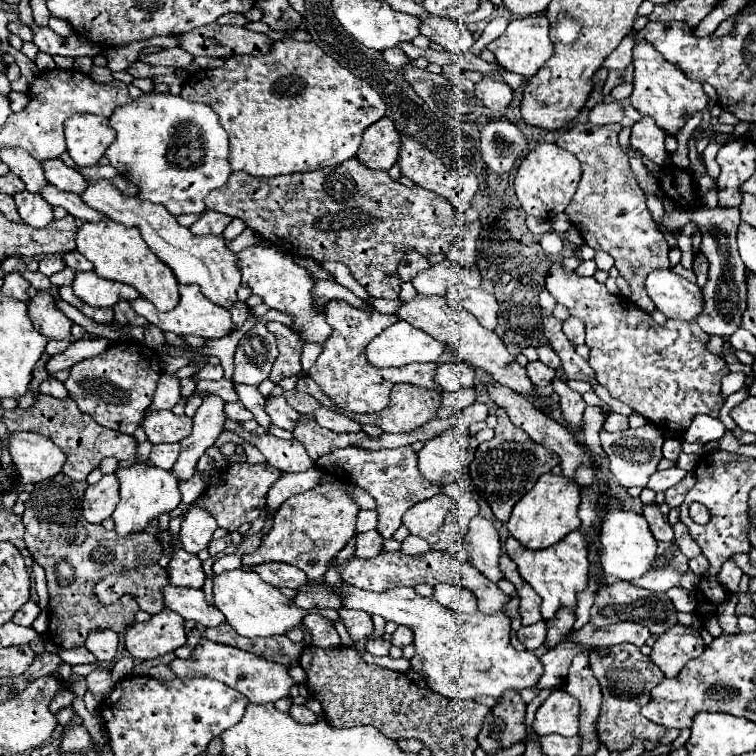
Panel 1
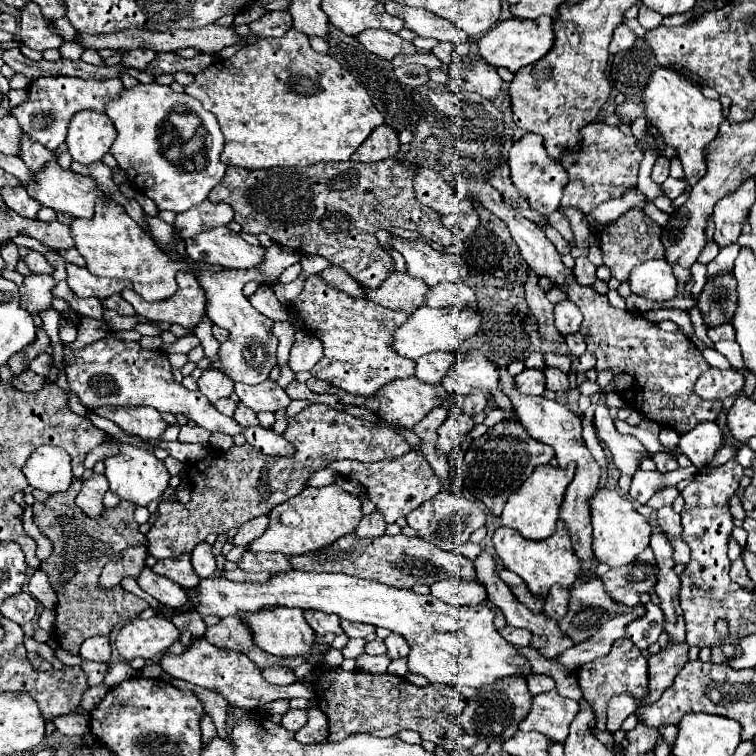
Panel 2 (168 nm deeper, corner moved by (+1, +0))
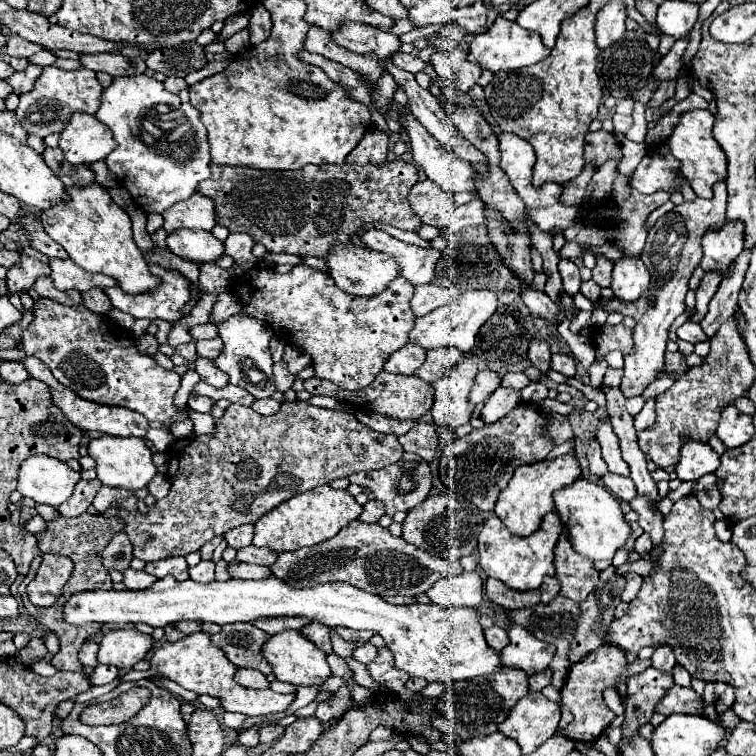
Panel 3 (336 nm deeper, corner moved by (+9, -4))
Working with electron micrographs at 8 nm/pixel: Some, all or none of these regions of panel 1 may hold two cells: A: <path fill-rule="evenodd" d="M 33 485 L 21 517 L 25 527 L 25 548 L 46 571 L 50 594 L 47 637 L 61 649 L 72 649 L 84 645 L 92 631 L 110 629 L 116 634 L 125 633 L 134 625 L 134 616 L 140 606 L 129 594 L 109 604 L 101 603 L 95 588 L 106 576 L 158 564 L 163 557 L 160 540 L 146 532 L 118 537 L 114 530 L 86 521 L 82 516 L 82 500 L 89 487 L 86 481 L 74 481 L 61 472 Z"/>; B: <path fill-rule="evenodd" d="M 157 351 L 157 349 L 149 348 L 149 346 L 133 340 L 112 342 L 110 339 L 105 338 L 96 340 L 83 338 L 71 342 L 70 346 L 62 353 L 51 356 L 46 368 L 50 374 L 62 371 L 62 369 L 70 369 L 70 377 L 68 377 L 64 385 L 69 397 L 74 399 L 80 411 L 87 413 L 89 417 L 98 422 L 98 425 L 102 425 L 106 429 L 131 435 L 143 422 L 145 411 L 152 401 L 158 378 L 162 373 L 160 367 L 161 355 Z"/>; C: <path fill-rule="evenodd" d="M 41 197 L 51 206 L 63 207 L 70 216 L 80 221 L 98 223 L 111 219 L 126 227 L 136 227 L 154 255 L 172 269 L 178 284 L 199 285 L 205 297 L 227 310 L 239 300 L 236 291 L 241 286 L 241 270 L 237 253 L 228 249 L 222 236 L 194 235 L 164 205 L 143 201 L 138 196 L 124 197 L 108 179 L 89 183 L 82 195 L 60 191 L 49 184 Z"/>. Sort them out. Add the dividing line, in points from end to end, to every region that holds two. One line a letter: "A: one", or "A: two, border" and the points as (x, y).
A: one
B: two, border (113, 342), (100, 355), (93, 359), (82, 360), (70, 369)
C: two, border (79, 196), (94, 208), (109, 218)

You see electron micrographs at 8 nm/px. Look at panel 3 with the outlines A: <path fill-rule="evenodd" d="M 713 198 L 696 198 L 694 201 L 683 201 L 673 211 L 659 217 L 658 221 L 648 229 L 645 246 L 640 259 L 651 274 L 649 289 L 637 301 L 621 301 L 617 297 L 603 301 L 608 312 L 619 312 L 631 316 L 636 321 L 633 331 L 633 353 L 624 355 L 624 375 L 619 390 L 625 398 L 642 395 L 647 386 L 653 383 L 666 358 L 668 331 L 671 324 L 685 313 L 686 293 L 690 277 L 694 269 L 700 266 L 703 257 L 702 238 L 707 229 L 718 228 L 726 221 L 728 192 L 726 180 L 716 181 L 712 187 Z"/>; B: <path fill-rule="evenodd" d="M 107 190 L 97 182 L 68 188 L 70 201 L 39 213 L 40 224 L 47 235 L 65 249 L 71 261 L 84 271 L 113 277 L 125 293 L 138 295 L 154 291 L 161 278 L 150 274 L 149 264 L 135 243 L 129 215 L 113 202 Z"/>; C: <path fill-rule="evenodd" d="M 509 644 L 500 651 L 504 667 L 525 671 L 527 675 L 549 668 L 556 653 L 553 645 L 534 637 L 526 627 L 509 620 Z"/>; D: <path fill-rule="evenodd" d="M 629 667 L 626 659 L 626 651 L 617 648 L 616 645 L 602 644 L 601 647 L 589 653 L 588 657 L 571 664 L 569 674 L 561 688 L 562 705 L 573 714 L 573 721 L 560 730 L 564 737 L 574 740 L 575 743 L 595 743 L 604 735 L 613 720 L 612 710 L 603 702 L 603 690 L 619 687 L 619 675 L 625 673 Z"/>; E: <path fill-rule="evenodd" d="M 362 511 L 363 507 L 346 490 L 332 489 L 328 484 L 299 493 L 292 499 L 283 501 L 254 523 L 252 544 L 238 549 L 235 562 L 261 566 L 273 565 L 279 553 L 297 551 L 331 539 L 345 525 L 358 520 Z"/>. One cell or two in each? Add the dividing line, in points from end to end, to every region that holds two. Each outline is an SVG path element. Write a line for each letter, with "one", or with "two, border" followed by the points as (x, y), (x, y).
A: one
B: one
C: one
D: one
E: two, border (252, 545), (266, 546), (278, 553)

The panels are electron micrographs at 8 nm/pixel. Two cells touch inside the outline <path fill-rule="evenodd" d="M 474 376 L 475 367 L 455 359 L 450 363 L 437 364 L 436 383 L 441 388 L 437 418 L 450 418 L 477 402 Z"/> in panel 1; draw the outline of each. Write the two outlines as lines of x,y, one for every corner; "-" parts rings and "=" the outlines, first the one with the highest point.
453,359
450,363
437,364
436,383
441,390
458,391
473,387
475,367
=
473,387
459,389
458,391
441,390
441,405
438,408
437,418
450,418
476,403
476,391

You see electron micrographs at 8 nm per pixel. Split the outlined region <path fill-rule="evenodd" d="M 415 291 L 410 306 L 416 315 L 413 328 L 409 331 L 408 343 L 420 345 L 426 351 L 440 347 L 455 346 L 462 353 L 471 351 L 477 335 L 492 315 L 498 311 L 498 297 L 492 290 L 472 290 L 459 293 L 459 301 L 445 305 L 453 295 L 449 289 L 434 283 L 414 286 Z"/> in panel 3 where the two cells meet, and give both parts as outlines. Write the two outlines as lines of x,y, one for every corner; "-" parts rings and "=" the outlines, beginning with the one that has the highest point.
434,283
414,286
415,291
410,306
416,317
428,315
438,307
447,303
447,299
453,295
449,289
=
472,290
459,293
457,303
443,305
428,315
416,317
413,328
409,331
408,343
420,345
425,352
440,349
440,347
455,346
466,354
475,345
482,325
498,311
497,307
498,297
492,290

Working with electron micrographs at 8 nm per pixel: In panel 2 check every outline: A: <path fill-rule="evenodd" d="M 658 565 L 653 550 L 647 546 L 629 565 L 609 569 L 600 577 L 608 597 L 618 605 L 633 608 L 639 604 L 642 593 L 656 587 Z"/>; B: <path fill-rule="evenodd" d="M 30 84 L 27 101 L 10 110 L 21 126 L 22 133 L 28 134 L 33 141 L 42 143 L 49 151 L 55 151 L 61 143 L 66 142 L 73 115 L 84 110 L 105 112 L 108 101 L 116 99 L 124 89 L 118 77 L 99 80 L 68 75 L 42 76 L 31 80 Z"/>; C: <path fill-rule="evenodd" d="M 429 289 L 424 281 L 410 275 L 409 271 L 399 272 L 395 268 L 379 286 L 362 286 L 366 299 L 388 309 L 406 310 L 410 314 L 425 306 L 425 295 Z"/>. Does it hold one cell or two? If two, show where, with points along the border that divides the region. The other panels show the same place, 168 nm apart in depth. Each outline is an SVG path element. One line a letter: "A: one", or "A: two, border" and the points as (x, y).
A: one
B: one
C: one

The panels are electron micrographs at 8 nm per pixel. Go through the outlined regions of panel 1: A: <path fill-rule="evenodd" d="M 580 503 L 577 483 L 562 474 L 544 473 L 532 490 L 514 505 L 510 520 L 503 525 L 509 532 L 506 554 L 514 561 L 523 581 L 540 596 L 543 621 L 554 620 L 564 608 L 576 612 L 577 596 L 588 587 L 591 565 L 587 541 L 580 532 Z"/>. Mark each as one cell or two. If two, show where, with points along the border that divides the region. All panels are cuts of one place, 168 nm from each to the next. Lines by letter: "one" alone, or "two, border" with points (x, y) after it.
A: two, border (579, 529), (537, 551), (523, 547), (513, 536), (509, 536)

